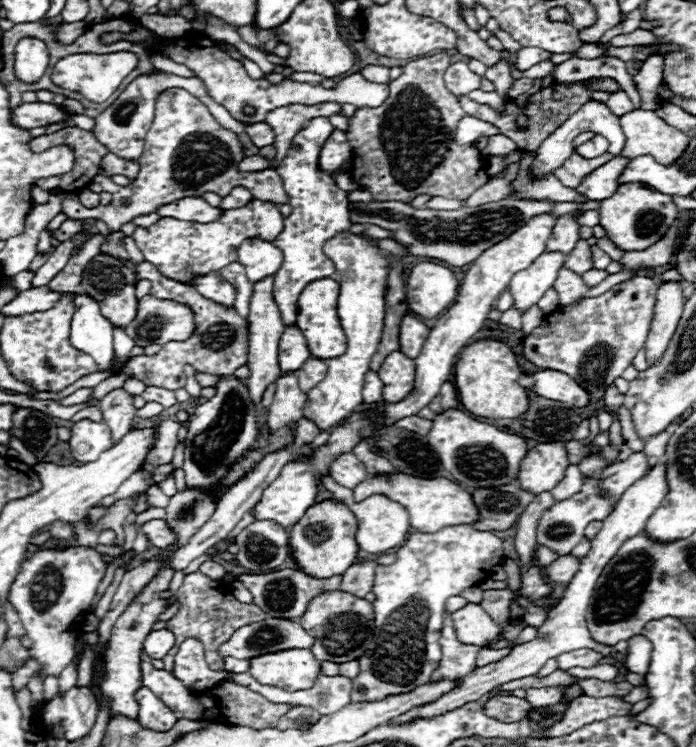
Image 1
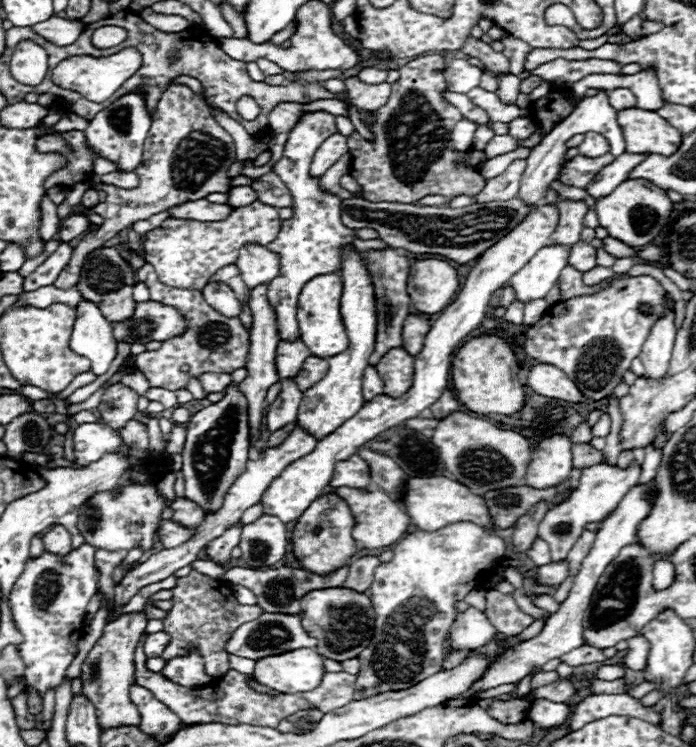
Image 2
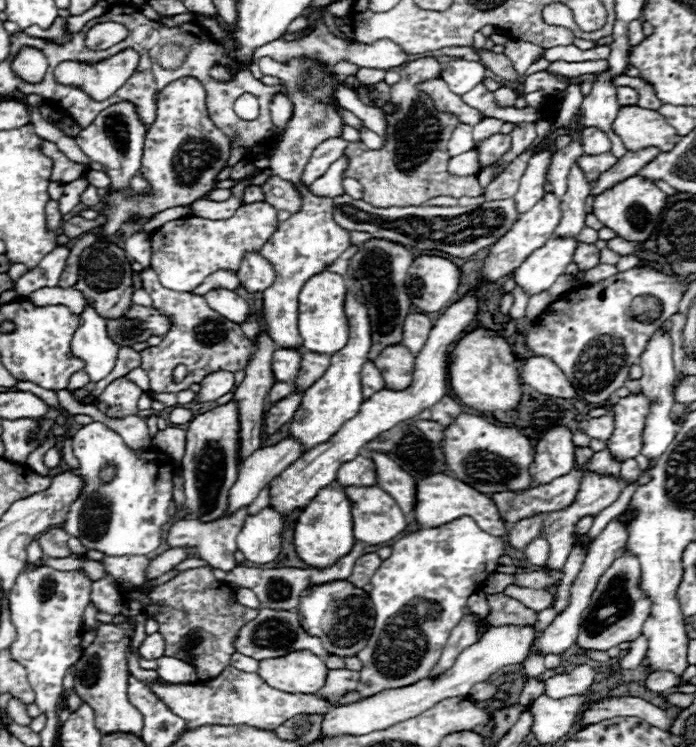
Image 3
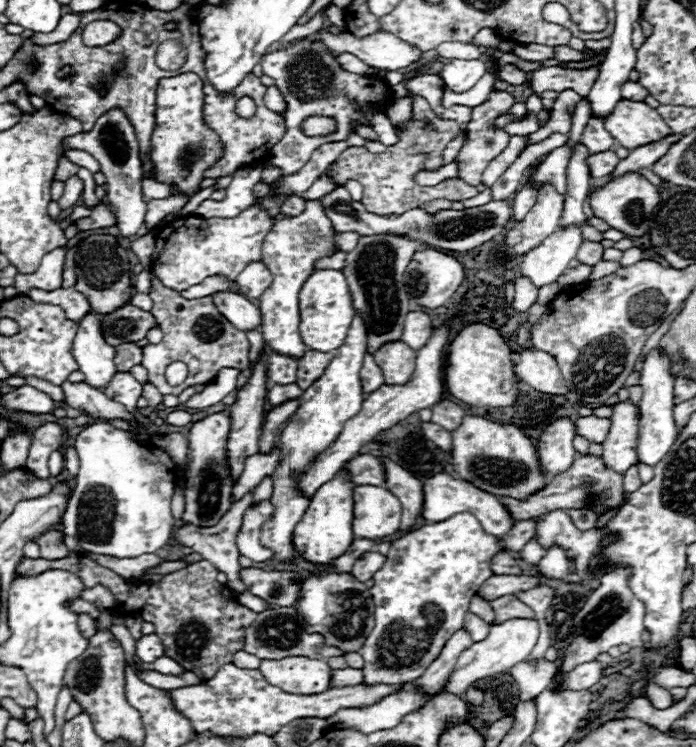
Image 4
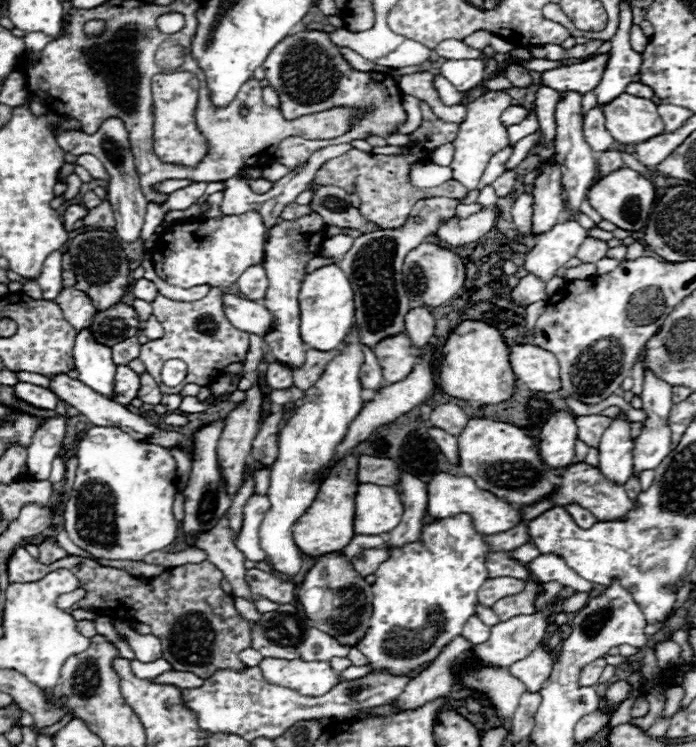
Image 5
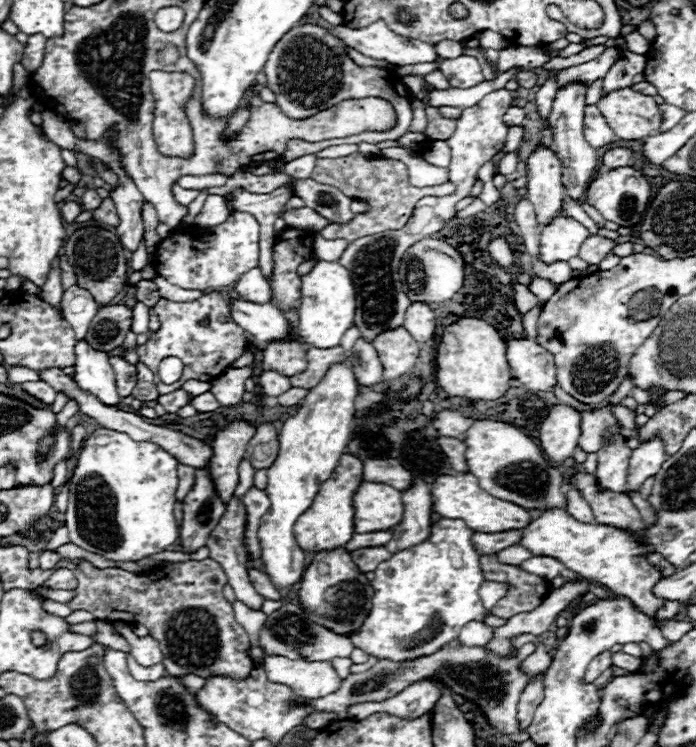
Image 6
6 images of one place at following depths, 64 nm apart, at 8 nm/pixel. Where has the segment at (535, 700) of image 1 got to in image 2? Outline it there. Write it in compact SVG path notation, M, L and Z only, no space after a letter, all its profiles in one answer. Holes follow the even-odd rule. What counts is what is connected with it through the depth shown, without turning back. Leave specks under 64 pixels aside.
M556 680L548 686L542 686L538 690L532 692L534 700L552 700L552 702L566 702L570 696L576 694L576 686L574 682L566 682L566 680Z

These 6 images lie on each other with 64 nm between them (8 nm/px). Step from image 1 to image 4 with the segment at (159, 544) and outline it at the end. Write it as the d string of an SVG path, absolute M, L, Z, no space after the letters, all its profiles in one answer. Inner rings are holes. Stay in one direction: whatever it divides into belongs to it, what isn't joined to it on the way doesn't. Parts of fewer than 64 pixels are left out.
M252 494L244 496L240 502L234 502L232 508L226 512L226 516L222 516L218 520L218 524L214 524L212 528L196 528L194 524L182 524L176 532L174 532L174 540L182 546L190 546L194 552L198 552L204 560L208 560L210 564L214 564L216 570L224 572L228 576L228 588L234 590L236 594L244 592L246 586L240 582L238 578L238 572L240 572L240 564L238 564L238 548L236 548L236 536L240 532L240 526L242 526L242 518L244 518L244 512L250 508L252 504Z

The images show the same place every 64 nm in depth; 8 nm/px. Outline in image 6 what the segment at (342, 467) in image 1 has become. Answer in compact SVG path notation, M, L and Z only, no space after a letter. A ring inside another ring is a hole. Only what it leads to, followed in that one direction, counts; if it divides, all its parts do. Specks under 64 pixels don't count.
M368 458L364 462L364 480L366 482L382 482L390 484L396 490L404 490L412 482L412 474L400 466L398 460L382 460L382 458Z

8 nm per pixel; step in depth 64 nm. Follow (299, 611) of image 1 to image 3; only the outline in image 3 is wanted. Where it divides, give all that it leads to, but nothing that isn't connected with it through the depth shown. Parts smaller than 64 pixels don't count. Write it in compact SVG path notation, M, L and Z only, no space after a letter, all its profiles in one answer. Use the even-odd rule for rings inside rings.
M354 544L354 550L344 556L338 564L334 564L332 568L326 568L326 570L316 570L316 568L306 568L306 570L300 570L300 568L246 568L246 566L236 566L232 572L226 574L226 582L228 584L234 584L234 586L246 586L250 588L262 606L270 608L270 610L296 610L298 608L298 598L300 598L300 592L312 584L326 584L326 582L332 582L332 580L346 580L352 572L352 566L354 562L362 556L362 550L364 546L362 544Z

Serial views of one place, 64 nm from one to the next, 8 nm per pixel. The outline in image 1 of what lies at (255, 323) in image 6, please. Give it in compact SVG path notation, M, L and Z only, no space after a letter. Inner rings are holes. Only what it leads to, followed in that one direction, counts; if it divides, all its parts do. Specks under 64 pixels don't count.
M208 272L208 276L198 276L196 284L192 286L208 300L220 302L224 306L234 304L234 288L220 276L220 272Z

